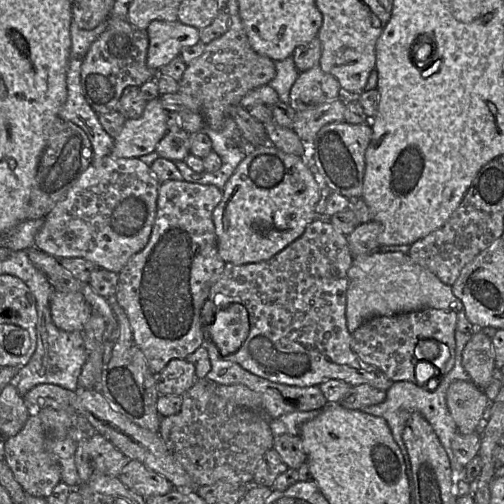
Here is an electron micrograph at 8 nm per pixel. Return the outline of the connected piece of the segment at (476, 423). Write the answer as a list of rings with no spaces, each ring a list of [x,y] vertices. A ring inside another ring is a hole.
[[[471,381],[453,382],[447,391],[446,403],[462,434],[476,432],[487,420],[490,401],[484,391]]]

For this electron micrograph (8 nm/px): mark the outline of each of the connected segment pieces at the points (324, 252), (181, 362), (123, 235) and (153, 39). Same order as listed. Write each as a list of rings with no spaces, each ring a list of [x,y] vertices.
[[[317,218],[298,239],[267,261],[244,265],[226,262],[207,300],[214,301],[216,309],[231,303],[242,304],[248,312],[249,332],[240,348],[224,357],[254,375],[282,384],[319,386],[335,379],[351,386],[368,384],[387,391],[394,382],[378,368],[363,362],[351,347],[352,336],[346,324],[346,291],[347,273],[353,259],[347,236],[337,231],[329,218]]]
[[[186,359],[170,360],[164,369],[155,375],[160,395],[182,396],[197,380],[195,366]]]
[[[107,155],[92,161],[66,197],[45,216],[35,246],[58,260],[80,257],[118,274],[150,238],[159,184],[139,158]]]
[[[152,21],[146,29],[149,37],[146,63],[153,70],[179,57],[183,49],[194,46],[200,41],[199,29],[180,21]]]

